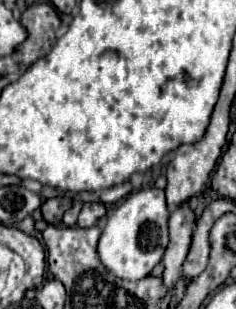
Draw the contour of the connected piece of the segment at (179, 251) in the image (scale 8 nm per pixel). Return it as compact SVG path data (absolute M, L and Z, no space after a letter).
M190 207L174 209L174 213L170 215L170 221L168 221L170 243L162 257L162 263L164 263L162 281L168 291L174 287L174 283L178 281L178 277L182 273L182 263L190 251L192 229L194 229L194 213L190 211Z

